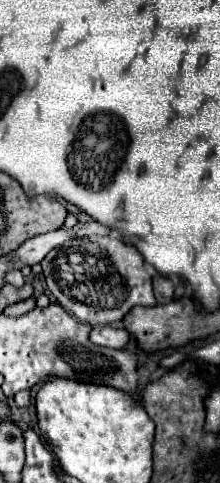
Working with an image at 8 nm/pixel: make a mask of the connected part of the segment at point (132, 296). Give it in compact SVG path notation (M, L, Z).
M78 237L52 249L42 259L42 273L56 301L78 321L90 325L112 325L126 317L136 305L154 305L150 271L144 267L136 247L118 237Z

